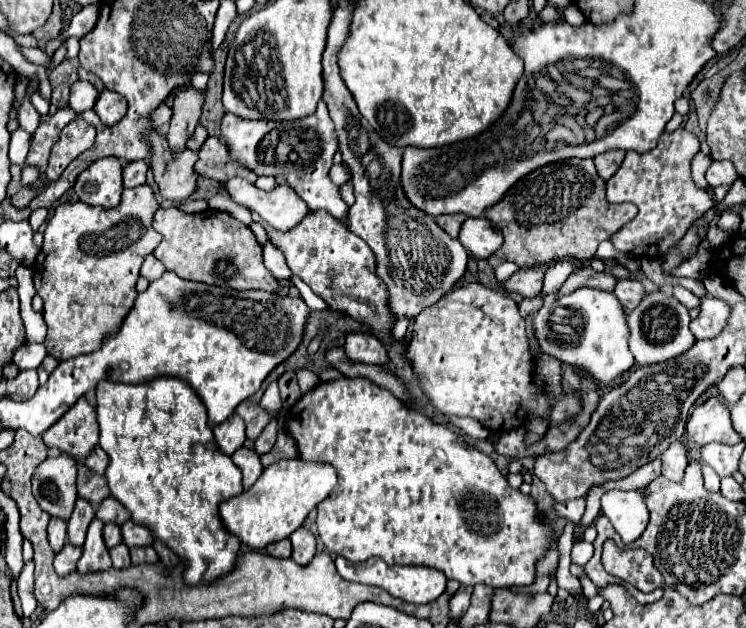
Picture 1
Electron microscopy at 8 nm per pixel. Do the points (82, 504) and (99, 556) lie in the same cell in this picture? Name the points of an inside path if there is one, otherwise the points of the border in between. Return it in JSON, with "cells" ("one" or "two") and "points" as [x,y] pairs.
{"cells":"two","points":[[82,546],[84,545],[89,525],[91,524],[91,521],[93,521],[94,518],[96,518]]}

